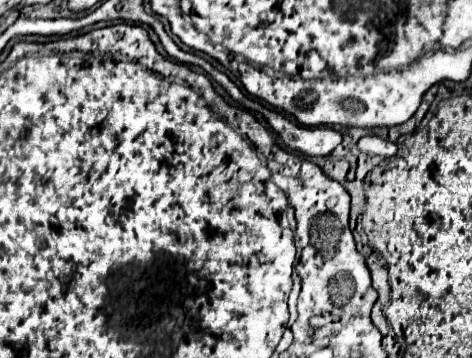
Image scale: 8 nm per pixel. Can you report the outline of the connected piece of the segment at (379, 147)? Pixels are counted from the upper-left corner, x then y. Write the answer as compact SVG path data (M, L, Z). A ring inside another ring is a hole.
M364 136L358 140L358 150L364 154L372 154L372 156L382 156L382 158L392 158L396 154L396 144L378 138L378 136Z

